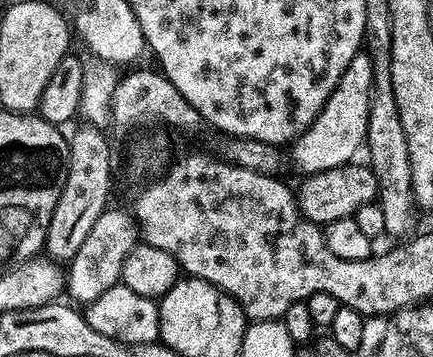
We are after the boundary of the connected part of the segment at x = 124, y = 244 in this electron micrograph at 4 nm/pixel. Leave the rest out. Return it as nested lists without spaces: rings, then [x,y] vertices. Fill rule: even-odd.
[[[105,210],[93,222],[93,230],[81,242],[81,250],[69,261],[69,271],[65,276],[65,288],[75,300],[80,300],[83,306],[92,304],[105,290],[109,290],[113,285],[120,283],[123,275],[123,259],[135,249],[137,243],[137,224],[132,213],[111,212]]]

